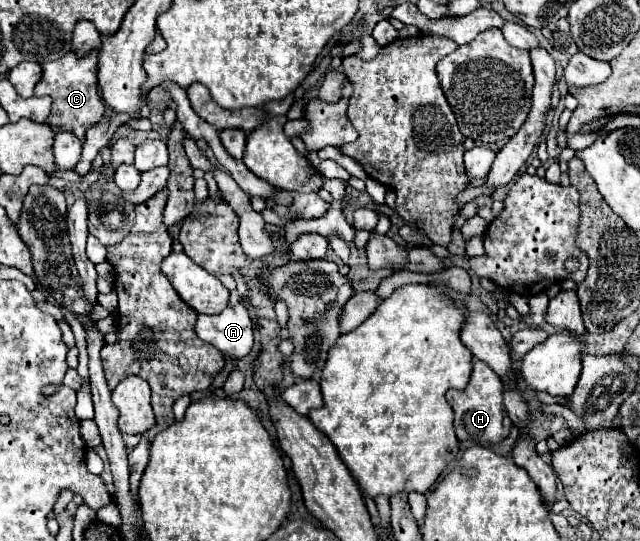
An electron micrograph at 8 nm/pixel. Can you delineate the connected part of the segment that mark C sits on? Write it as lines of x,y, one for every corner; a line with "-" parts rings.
92,51
86,57
68,53
58,61
42,65
42,69
44,69
44,75
42,75
42,81
36,85
34,95
52,97
54,105
48,119
50,127
72,131
74,135
78,135
80,141
84,141
86,131
96,123
100,123
106,111
106,103
102,103
102,95
98,91
98,53

